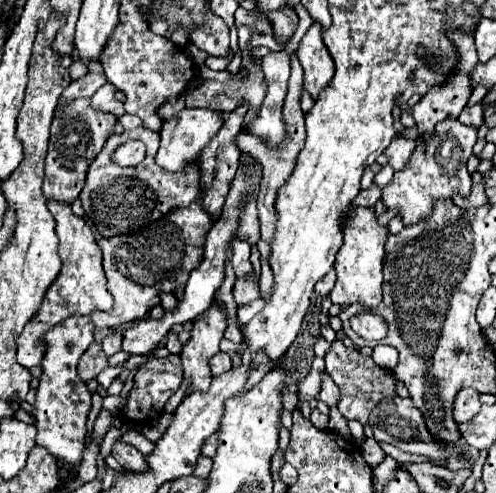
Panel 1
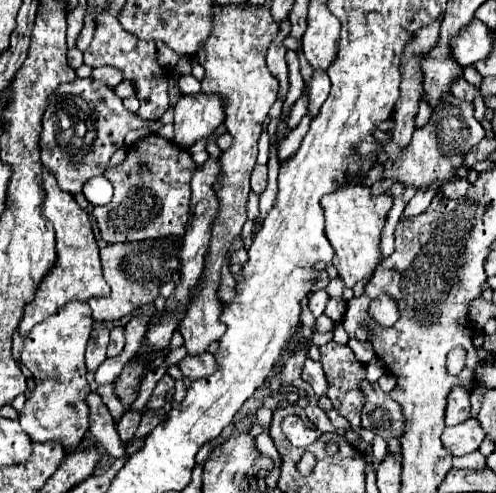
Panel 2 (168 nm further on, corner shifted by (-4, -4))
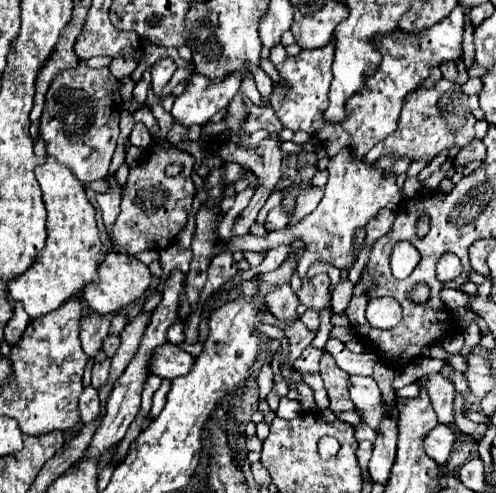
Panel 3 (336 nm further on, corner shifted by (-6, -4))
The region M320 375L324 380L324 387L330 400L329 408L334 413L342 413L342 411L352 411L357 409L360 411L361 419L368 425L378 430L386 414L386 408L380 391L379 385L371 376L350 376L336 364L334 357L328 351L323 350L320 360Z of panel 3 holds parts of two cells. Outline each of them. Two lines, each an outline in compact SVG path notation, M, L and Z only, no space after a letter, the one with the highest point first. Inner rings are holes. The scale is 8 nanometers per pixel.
M323 350L320 360L320 375L330 400L329 408L334 413L354 410L355 405L349 393L350 375L336 364L332 354L326 350Z
M350 376L349 393L361 419L378 430L386 414L379 385L371 376Z

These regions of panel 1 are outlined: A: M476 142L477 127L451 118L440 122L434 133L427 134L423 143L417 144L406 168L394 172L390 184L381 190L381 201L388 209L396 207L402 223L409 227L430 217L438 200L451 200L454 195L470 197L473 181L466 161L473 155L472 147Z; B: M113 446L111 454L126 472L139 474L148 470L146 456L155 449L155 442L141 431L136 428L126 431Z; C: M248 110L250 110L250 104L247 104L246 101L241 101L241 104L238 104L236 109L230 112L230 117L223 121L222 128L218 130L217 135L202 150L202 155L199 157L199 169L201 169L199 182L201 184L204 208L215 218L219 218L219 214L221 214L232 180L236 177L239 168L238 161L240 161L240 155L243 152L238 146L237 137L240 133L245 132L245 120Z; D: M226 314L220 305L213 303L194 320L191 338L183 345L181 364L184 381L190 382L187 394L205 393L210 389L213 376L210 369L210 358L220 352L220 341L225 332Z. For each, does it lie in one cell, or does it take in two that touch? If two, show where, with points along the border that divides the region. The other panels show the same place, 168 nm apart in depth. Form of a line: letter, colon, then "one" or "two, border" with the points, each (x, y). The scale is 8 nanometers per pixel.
A: one
B: two, border (119, 440), (132, 444), (145, 456)
C: one
D: one

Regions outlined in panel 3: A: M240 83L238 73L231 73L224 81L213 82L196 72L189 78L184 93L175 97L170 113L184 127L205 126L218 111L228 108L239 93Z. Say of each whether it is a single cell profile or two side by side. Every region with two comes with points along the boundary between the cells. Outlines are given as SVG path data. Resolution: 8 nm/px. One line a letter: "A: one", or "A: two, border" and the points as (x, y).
A: one

